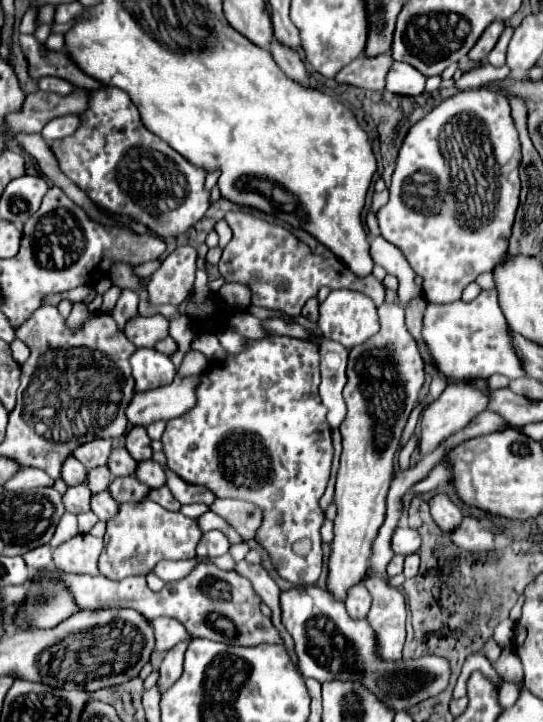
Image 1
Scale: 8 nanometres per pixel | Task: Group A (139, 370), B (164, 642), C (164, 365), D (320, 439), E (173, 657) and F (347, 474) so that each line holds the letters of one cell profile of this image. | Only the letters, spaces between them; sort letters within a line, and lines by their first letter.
A C
B
D
E
F

